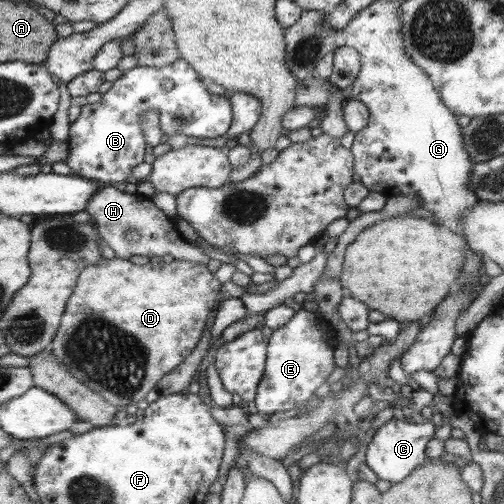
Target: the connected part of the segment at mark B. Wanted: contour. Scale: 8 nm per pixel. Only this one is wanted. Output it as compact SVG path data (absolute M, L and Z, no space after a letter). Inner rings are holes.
M179 58L164 68L137 66L122 71L100 102L82 106L80 117L69 129L67 166L74 176L96 180L102 185L123 187L132 180L136 167L144 162L144 136L139 117L148 109L160 112L160 129L167 137L177 133L194 138L226 136L234 120L231 99L216 96L207 82Z

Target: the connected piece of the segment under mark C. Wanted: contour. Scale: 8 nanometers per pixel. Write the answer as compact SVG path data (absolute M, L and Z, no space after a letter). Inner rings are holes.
M391 419L380 426L374 433L372 441L366 448L366 463L377 475L378 479L388 480L388 482L399 483L407 478L412 471L425 464L428 460L426 456L426 444L434 437L436 425L432 421L402 421Z

